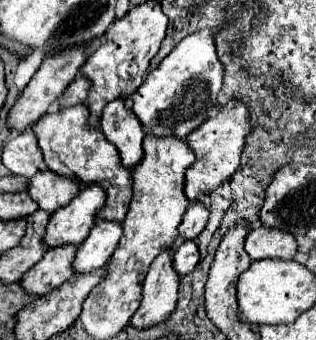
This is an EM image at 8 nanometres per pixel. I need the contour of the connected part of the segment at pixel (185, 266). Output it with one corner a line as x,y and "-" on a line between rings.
182,241
178,245
178,249
174,251
174,269
180,275
186,275
186,273
190,273
196,267
198,259
200,259
198,245
194,241

